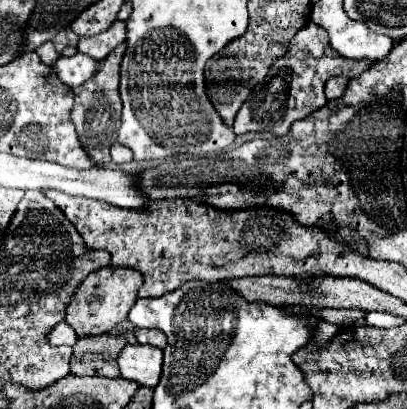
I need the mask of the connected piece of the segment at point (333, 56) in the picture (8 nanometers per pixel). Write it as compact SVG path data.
M309 21L291 39L287 53L273 61L265 79L261 79L253 87L251 95L247 97L247 101L243 103L243 107L239 109L235 117L233 131L237 135L249 133L249 131L269 131L269 133L275 133L277 137L283 137L295 121L309 117L315 109L327 103L323 85L329 77L333 75L357 77L367 67L369 67L367 61L351 61L341 57L337 51L333 51L333 47L327 41L327 31L315 25L313 21Z

